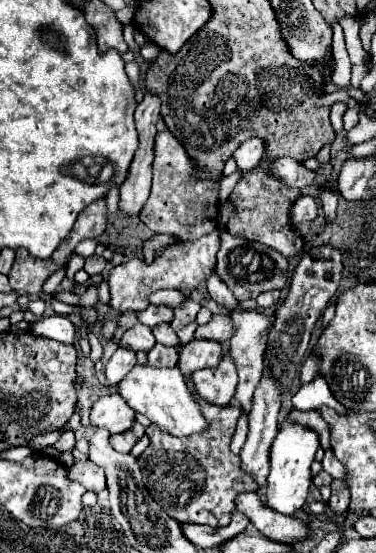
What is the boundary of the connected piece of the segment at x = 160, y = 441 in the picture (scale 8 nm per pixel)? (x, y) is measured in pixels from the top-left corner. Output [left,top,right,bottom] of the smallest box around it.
[137,399,257,527]

